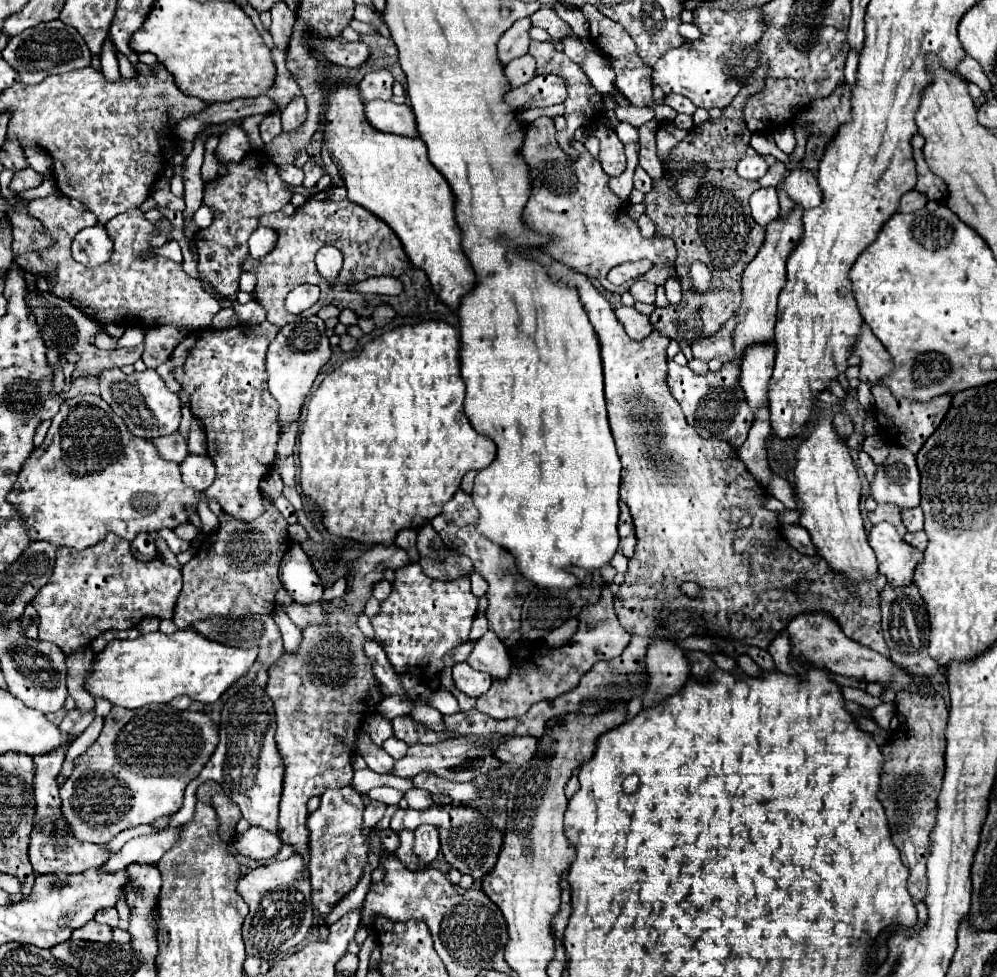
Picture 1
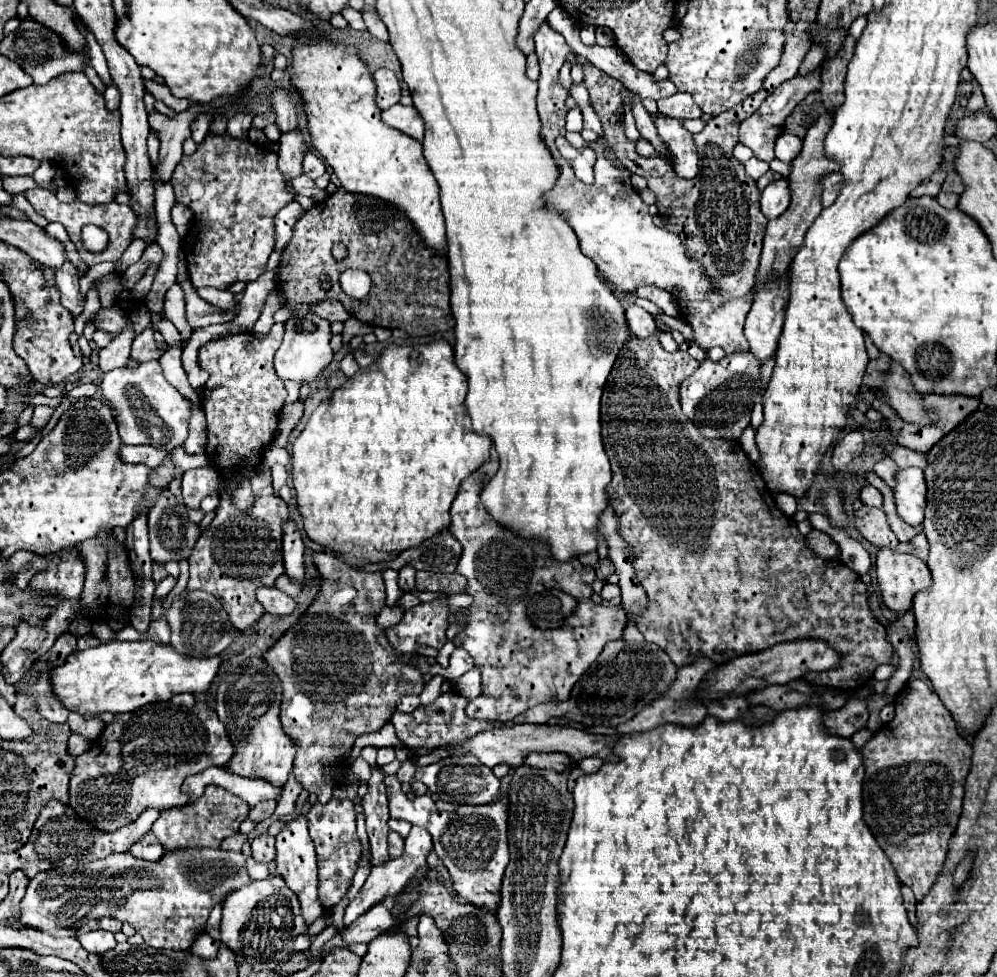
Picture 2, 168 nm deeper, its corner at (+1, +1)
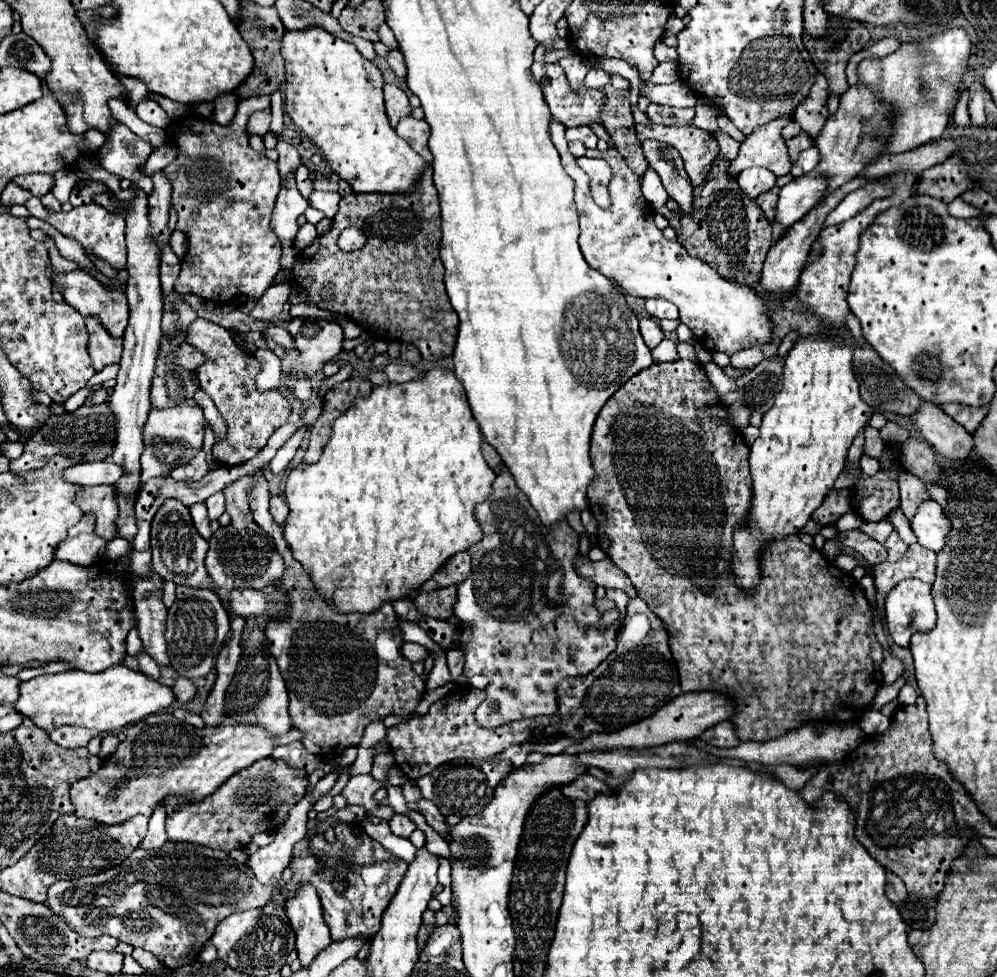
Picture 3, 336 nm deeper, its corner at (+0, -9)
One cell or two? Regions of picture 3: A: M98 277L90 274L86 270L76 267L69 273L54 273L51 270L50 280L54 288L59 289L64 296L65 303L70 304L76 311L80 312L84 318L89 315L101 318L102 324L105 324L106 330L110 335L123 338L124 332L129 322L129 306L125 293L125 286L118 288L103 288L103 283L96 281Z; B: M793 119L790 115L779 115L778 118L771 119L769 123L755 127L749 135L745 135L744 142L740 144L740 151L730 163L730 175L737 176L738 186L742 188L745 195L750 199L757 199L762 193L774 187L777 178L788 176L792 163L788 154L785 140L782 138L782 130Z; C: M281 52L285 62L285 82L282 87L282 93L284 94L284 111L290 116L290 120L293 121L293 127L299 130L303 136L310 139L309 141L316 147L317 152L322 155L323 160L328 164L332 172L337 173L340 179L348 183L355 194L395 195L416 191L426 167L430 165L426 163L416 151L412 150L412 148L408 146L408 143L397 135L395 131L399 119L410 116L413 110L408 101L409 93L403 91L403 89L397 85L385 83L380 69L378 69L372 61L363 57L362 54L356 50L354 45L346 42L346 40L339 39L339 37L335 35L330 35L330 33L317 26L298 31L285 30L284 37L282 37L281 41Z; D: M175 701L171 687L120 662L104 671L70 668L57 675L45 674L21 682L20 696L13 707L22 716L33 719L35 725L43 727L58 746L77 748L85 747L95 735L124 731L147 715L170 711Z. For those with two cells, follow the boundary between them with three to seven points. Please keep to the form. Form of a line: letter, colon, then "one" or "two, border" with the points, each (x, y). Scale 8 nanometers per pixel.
A: one
B: two, border (736, 175), (749, 166), (760, 165), (769, 169), (777, 177)
C: two, border (385, 83), (382, 86), (384, 110), (388, 122), (394, 128)
D: two, border (49, 733), (61, 724), (83, 726), (94, 731), (96, 730), (99, 733)

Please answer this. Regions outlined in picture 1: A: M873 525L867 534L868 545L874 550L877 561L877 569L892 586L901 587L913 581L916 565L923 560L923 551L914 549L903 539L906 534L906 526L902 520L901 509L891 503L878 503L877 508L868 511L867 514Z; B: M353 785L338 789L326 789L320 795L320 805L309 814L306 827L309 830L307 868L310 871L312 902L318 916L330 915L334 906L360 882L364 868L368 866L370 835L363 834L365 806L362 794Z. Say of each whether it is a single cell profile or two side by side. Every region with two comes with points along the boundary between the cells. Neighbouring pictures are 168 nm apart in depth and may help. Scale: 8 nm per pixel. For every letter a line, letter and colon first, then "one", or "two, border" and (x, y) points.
A: two, border (873, 525), (879, 521), (886, 520), (902, 536)
B: one

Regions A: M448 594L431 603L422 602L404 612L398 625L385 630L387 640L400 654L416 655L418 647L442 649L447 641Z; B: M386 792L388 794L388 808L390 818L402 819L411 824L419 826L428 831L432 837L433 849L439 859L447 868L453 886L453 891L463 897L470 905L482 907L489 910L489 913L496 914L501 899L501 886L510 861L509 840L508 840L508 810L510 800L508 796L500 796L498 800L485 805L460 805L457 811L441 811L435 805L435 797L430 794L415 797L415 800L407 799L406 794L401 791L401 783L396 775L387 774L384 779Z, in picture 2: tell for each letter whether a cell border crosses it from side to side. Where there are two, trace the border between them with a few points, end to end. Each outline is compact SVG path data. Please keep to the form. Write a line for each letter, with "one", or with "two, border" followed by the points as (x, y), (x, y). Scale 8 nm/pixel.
A: one
B: one

